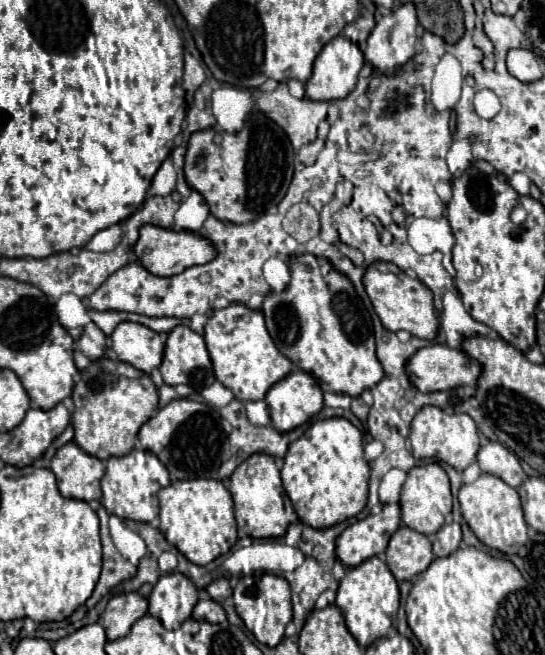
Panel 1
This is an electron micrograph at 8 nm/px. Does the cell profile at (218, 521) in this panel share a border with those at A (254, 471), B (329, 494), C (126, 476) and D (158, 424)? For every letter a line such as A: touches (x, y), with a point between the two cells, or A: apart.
A: touches (233, 507)
B: apart
C: touches (158, 499)
D: touches (195, 478)

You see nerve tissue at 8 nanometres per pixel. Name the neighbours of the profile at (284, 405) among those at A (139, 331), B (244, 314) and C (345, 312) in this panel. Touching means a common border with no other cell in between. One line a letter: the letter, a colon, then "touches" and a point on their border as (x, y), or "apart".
A: apart
B: touches (277, 381)
C: touches (311, 375)

